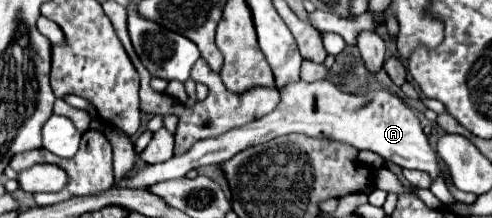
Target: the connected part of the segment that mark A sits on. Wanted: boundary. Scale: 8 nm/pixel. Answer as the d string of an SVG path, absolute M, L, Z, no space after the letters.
M299 79L299 81L293 81L291 85L285 85L283 89L279 89L279 95L281 95L279 105L275 107L275 111L267 113L265 117L261 117L253 123L241 125L237 129L231 129L229 133L225 133L221 137L201 139L187 153L171 157L165 163L149 165L147 169L137 173L135 177L123 179L121 185L133 187L133 189L143 189L143 187L149 187L159 181L177 179L195 167L217 165L219 161L225 161L251 145L267 143L275 137L287 135L287 133L303 133L309 137L323 137L323 139L329 139L335 143L347 143L359 151L369 149L369 151L375 151L377 155L381 155L385 161L391 161L403 169L427 171L431 175L431 179L435 179L437 175L449 177L449 171L441 169L437 153L433 151L433 147L429 147L429 141L427 141L423 127L421 127L419 119L415 117L415 113L397 95L393 95L385 89L369 91L365 95L351 95L351 93L339 91L337 85L331 83L329 79L315 81L315 83L307 83L307 81Z

